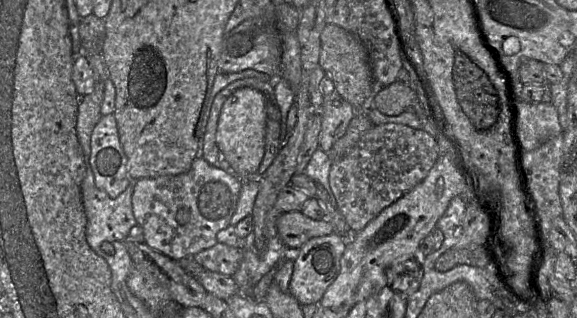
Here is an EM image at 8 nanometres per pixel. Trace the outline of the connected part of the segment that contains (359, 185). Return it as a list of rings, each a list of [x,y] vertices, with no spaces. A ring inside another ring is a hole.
[[[386,123],[374,125],[365,132],[347,154],[333,161],[329,172],[330,189],[351,234],[361,231],[384,208],[390,206],[424,180],[438,157],[437,141],[425,130],[403,124]]]

